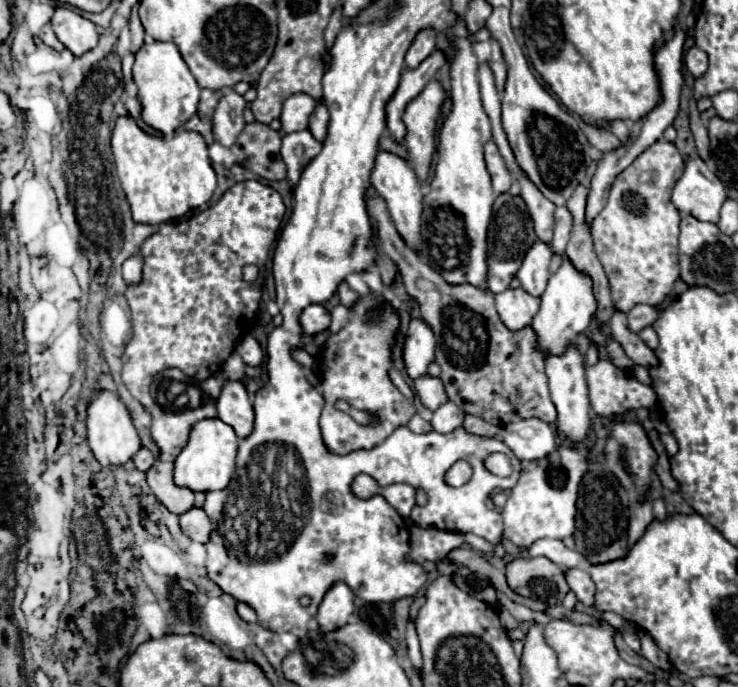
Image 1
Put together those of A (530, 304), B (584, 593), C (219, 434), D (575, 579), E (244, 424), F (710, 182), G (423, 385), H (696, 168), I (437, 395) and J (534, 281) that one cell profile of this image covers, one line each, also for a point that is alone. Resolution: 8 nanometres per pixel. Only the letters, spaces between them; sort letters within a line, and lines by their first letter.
A
B D
C
E
F H
G I
J

